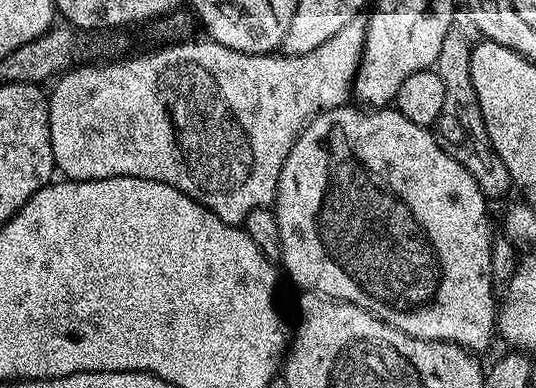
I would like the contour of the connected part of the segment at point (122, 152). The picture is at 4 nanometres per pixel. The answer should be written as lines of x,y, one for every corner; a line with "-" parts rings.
363,16
350,19
342,31
335,33
331,39
326,39
322,47
315,51
306,51
306,55
277,55
276,53
243,53
234,51
222,43
211,39
196,41
188,39
183,43
165,44
165,49
156,49
152,54
144,53
141,57
132,57
129,61
116,61
113,65
100,65
89,63
61,73
55,78
48,99
48,118
50,119
50,143
54,151
57,170
65,178
74,181
97,181
111,177
137,177
161,181
205,205
218,219
231,225
243,226
246,215
255,209
267,209
275,202
278,179
282,175
282,167
286,163
286,155
296,142
296,136
312,118
317,117
322,111
333,109
339,105
349,104
353,96
352,84
356,82
356,72
362,59
362,51
366,43
367,20

